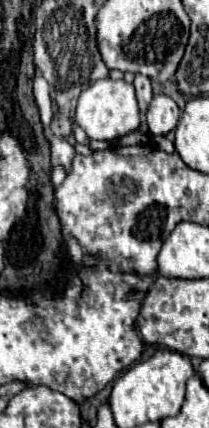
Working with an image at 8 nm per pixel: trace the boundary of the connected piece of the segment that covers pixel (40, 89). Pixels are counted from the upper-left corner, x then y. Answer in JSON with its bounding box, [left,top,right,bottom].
[32,75,52,125]

